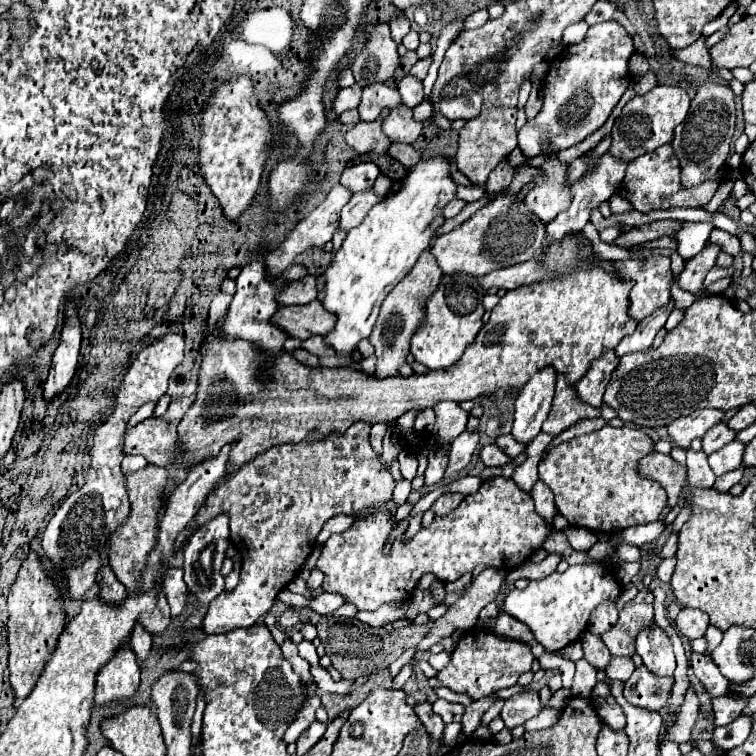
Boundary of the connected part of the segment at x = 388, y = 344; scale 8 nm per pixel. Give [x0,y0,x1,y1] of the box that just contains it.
[370,245,442,377]

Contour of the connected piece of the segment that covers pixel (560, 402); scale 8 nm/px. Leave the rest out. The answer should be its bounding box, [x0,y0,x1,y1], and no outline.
[542,375,601,435]

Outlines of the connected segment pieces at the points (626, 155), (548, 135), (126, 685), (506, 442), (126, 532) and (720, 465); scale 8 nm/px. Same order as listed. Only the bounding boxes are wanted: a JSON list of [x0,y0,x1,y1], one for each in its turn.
[[608,85,690,161],[518,21,632,155],[96,645,140,705],[496,435,524,459],[110,465,166,591],[708,441,744,475]]

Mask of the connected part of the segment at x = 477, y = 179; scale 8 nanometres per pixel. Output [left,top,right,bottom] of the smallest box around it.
[456,107,516,185]

